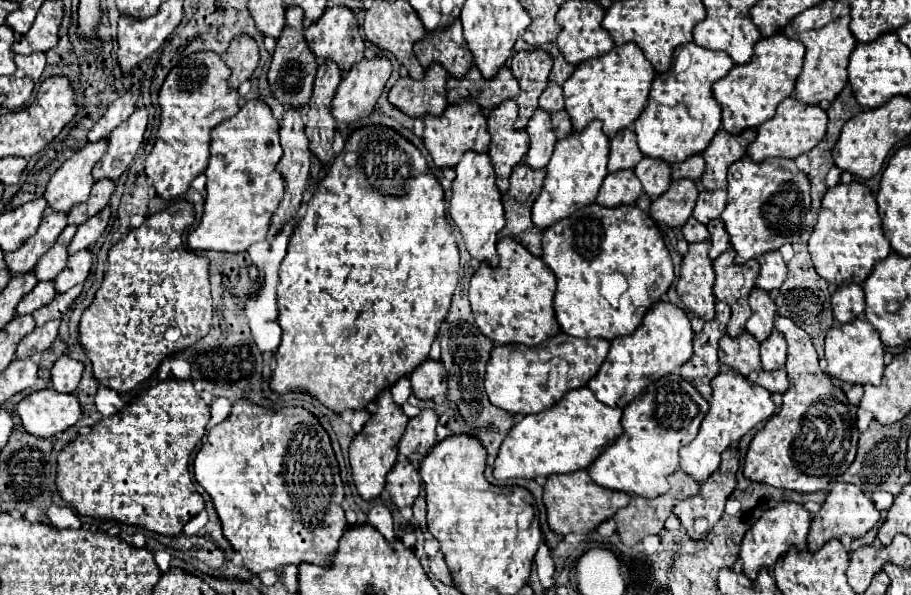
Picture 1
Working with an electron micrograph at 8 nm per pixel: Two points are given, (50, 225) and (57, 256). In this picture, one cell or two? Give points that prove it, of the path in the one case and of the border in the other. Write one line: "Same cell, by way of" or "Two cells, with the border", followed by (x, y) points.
Two cells, with the border (33, 271), (37, 267), (41, 256), (53, 248), (60, 233), (68, 225)

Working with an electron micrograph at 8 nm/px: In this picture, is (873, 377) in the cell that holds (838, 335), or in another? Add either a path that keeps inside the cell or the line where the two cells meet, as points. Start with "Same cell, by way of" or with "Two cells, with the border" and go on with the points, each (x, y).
Same cell, by way of (862, 354)

